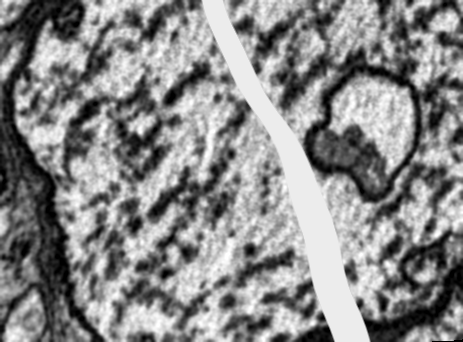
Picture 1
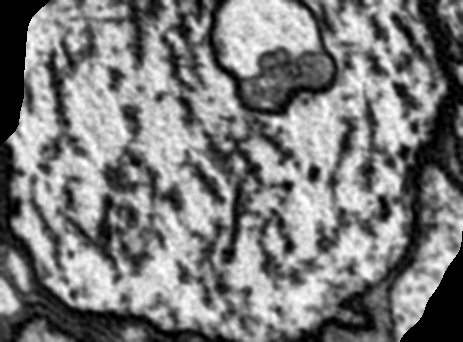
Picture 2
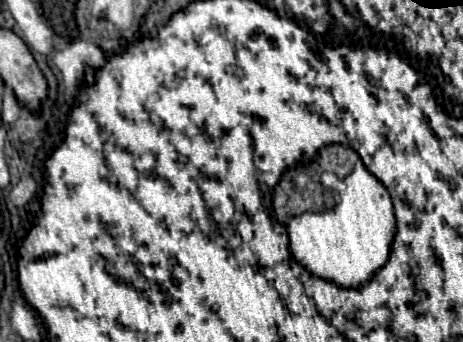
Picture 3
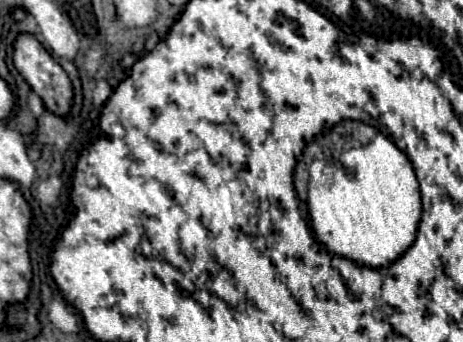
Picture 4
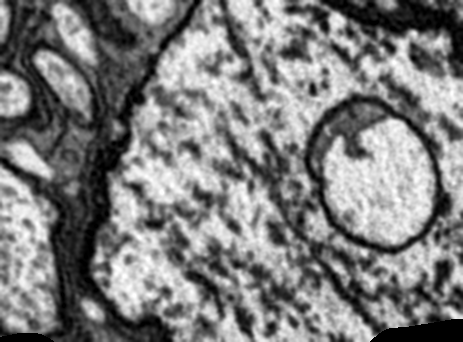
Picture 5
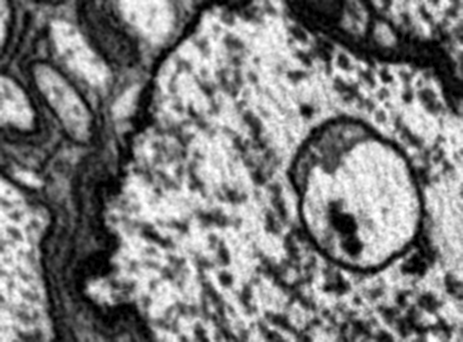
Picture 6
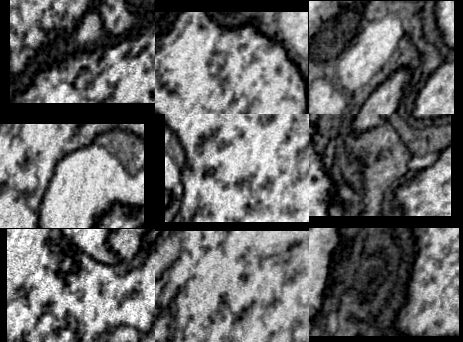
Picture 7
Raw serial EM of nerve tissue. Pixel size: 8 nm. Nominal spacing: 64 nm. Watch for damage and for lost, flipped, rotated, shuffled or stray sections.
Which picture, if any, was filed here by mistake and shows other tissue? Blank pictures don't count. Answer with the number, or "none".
none

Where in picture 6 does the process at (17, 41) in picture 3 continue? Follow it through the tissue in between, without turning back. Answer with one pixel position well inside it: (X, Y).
(66, 102)

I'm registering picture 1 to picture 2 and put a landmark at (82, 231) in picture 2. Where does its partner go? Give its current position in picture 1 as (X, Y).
(86, 86)

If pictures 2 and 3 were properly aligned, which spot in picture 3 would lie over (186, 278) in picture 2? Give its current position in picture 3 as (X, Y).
(94, 171)

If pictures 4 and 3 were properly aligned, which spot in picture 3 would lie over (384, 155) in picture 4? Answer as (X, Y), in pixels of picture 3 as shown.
(362, 179)

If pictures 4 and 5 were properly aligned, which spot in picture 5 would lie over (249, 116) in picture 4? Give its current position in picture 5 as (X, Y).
(262, 101)

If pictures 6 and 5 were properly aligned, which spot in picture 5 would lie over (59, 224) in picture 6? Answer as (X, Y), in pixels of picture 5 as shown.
(77, 218)

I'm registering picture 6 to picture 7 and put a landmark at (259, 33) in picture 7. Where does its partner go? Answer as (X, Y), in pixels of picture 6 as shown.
(205, 29)

